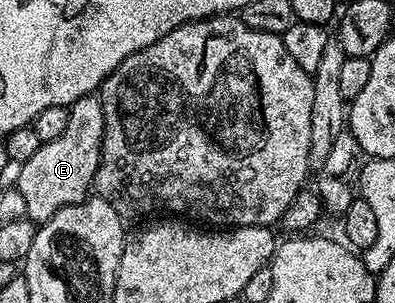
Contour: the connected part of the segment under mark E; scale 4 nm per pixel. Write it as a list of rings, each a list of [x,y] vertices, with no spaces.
[[[98,94],[81,97],[70,106],[69,125],[65,133],[48,143],[40,143],[29,161],[18,164],[17,186],[25,200],[27,218],[36,225],[48,223],[61,209],[83,203],[92,194],[95,174],[101,161],[105,113]]]

